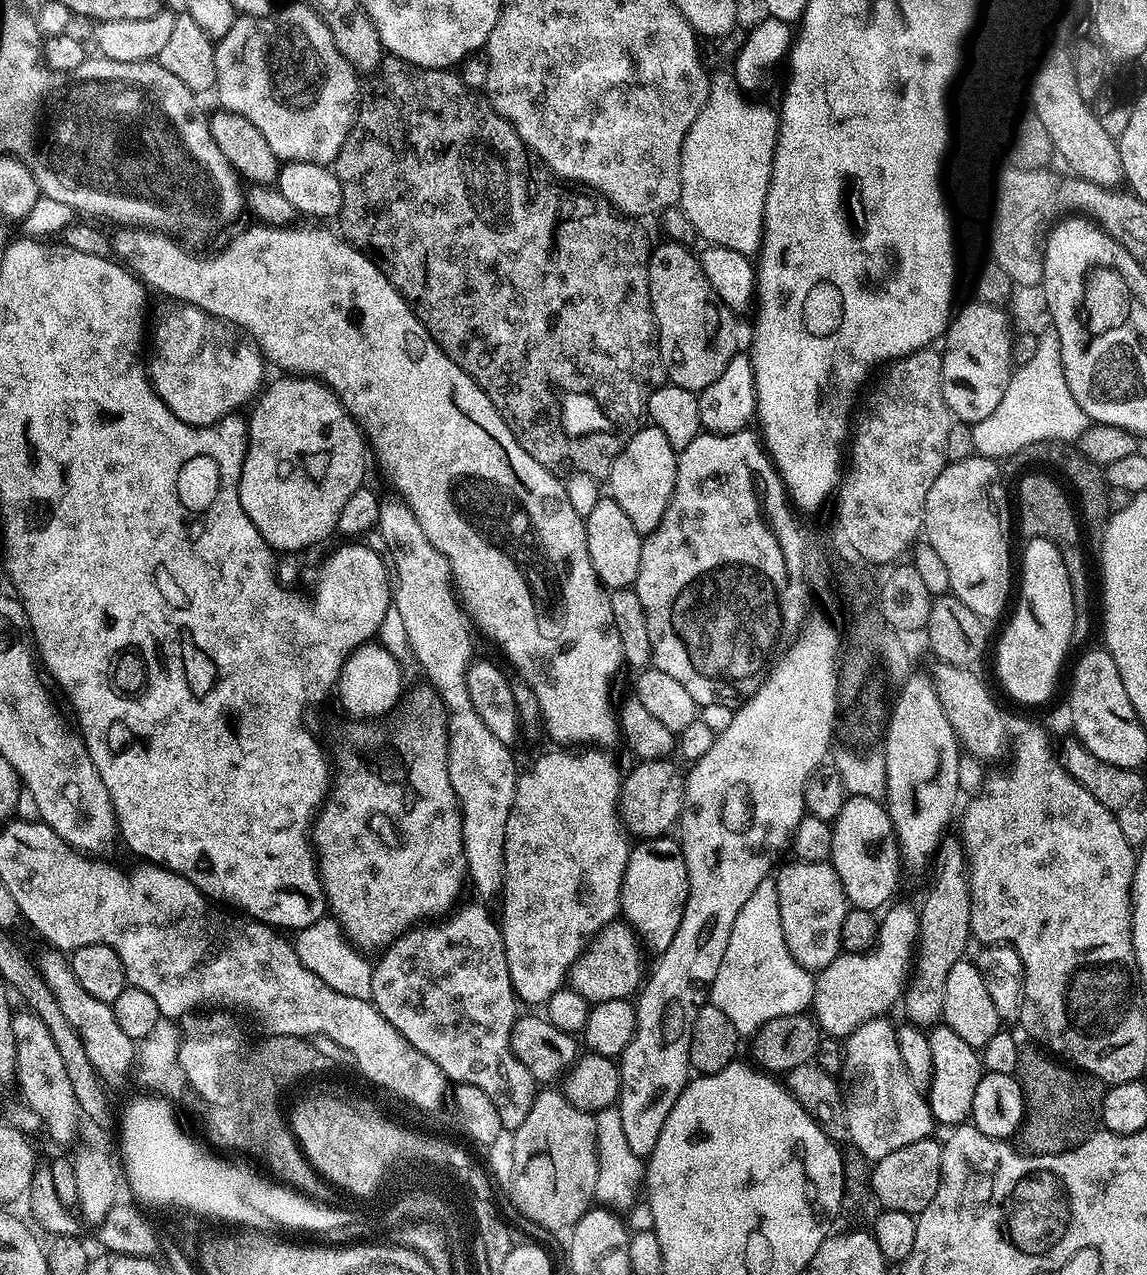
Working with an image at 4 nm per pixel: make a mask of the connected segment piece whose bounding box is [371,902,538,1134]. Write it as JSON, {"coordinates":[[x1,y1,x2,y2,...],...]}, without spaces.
{"coordinates":[[457,903,447,914,441,915,433,924,420,924,409,932,404,932,384,953,380,961,375,961,372,969,372,1003,414,1046,422,1050,430,1062,440,1067,441,1073,456,1084,469,1084,482,1090,498,1110,501,1126,505,1133,515,1132,526,1114,538,1091,538,1082,518,1062,512,1049,512,1028,517,1022,518,1001,516,991,510,982,510,966,506,966,506,950,502,942,500,925,495,915,488,913,489,905]]}

